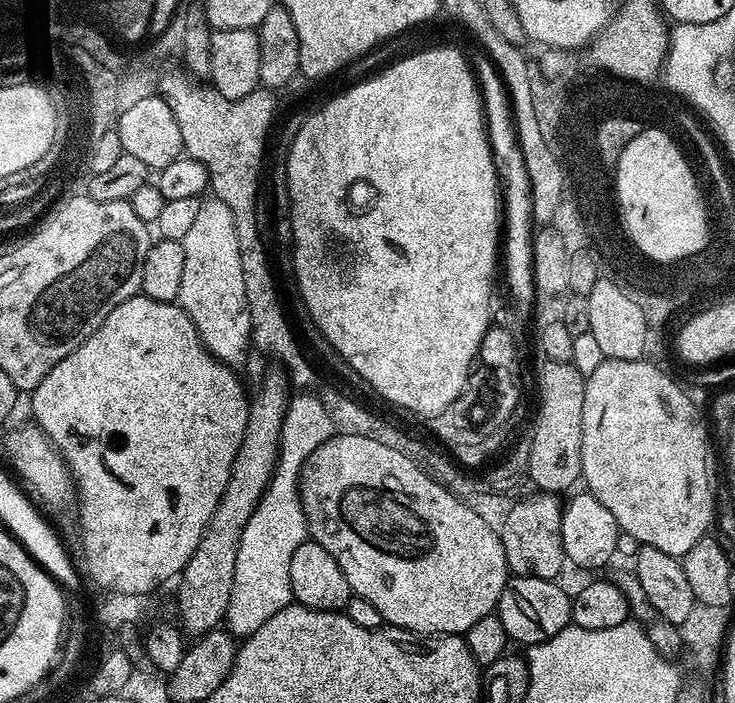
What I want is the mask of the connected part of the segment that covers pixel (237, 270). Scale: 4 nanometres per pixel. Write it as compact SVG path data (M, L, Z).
M215 198L205 199L182 243L186 262L182 265L178 303L194 322L205 348L223 364L237 366L248 356L252 323L242 278L238 234L234 234L234 214L230 214L230 206Z

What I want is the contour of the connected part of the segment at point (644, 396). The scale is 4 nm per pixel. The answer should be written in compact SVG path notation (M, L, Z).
M605 358L602 366L594 370L584 381L584 397L582 398L582 470L580 471L587 491L591 492L610 514L614 514L614 522L620 531L630 534L641 546L662 550L662 554L670 554L683 558L702 537L709 535L712 519L716 516L716 496L712 493L712 468L708 465L708 436L710 438L710 424L705 413L694 406L688 397L687 391L679 388L666 373L652 364L647 364L647 359L638 360L610 360Z

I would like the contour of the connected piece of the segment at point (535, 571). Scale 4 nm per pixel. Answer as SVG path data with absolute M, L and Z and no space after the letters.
M535 494L529 500L516 500L506 522L499 530L500 541L506 554L508 570L512 576L529 576L556 580L559 572L566 568L566 557L562 546L562 504L555 495Z

